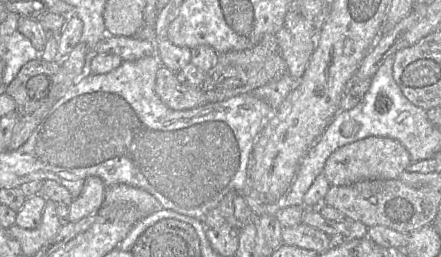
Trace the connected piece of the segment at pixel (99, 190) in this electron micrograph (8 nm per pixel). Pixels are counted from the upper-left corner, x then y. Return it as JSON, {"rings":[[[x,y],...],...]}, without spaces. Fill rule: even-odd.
{"rings":[[[98,176],[86,178],[80,195],[68,206],[69,222],[95,214],[103,204],[106,190],[105,184]]]}

